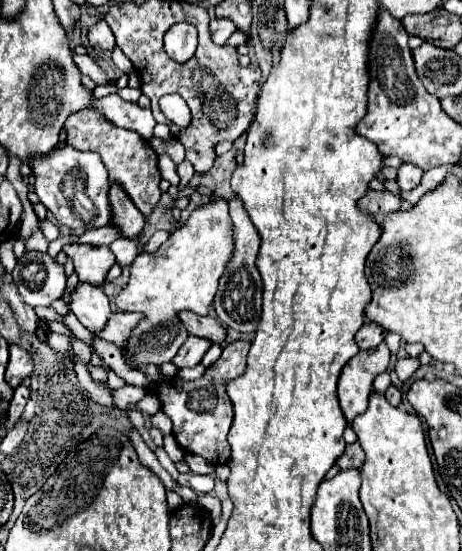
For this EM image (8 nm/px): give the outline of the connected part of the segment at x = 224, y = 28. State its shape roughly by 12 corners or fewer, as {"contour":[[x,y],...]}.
{"contour":[[213,19],[211,37],[217,45],[235,33],[231,19]]}

